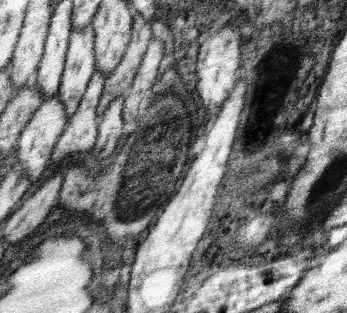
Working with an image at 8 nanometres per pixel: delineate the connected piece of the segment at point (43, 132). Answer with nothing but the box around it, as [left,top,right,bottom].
[16,95,68,185]

